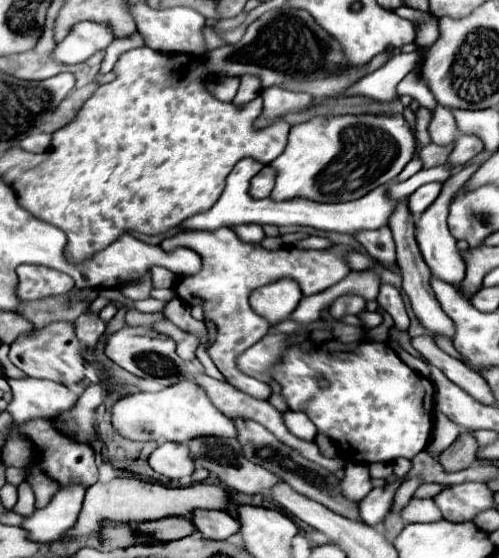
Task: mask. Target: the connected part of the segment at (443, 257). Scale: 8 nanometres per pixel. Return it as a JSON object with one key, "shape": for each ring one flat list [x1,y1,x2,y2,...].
{"shape":[[471,161,467,165,463,165,459,171,451,173,451,177,443,183,443,191,441,191,441,197,437,197,437,201,433,201,433,205,429,205,429,209,425,209,425,213,421,213,417,219,415,219,415,229,417,229,417,243,419,243,419,249,421,249,421,255,425,259,425,263,429,265,433,277,439,277,441,281,445,283,451,283,451,285,457,285,463,281,465,277,465,263,461,259,461,253,457,249,457,241,451,237,449,229,447,229,447,211,449,211,449,205,455,197,455,193,465,185,465,181,477,171,479,163,477,161]]}

